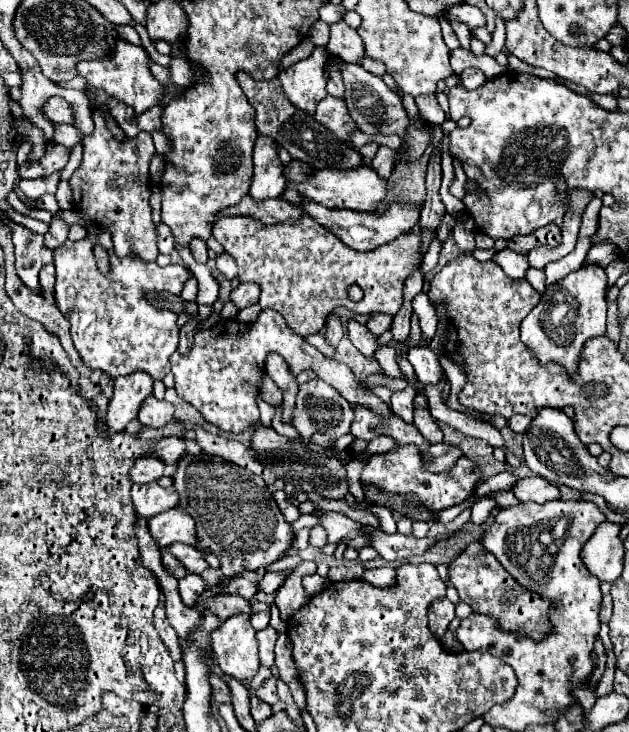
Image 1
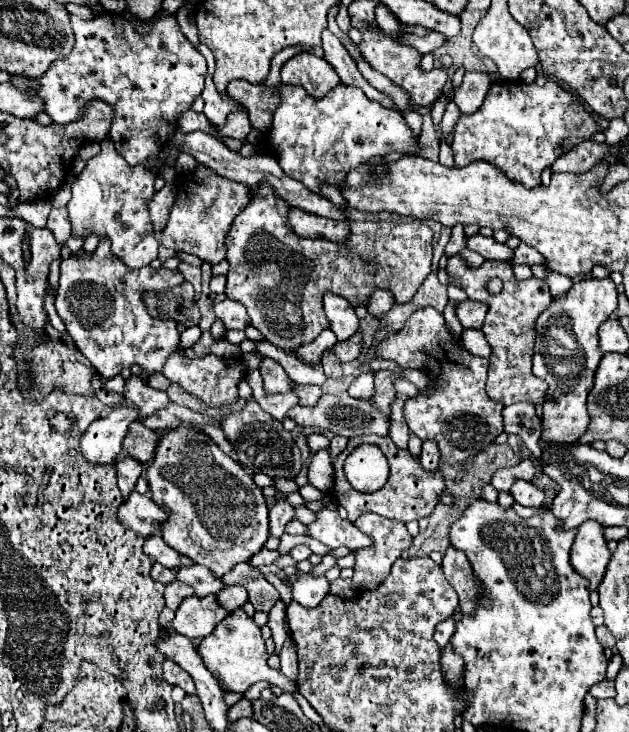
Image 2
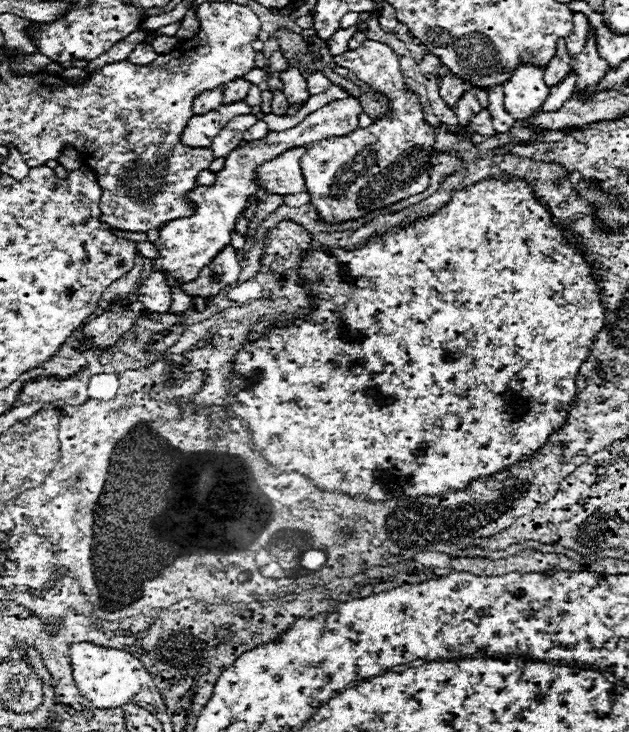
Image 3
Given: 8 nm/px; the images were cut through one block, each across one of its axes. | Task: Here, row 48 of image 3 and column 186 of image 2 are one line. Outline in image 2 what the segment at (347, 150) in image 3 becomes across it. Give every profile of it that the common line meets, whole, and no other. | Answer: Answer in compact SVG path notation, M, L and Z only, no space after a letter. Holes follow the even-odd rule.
M176 350L172 352L172 356L168 356L162 374L170 380L180 384L186 392L190 392L192 396L196 396L198 400L202 400L208 406L220 408L220 406L230 406L236 402L238 398L238 382L246 376L248 368L244 368L244 360L242 358L220 358L216 354L206 354L202 358L188 358L184 354L184 350Z

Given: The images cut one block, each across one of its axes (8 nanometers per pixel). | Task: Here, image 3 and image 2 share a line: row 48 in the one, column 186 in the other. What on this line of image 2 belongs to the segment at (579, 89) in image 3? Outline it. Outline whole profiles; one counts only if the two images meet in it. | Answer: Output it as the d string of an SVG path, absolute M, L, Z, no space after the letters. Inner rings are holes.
M174 580L172 584L168 584L166 586L166 590L164 590L164 598L166 598L166 606L170 608L170 610L176 610L180 604L182 604L182 600L184 598L188 598L188 596L192 596L194 592L192 592L192 586L188 586L188 584L184 584L184 582L178 582L178 580Z

